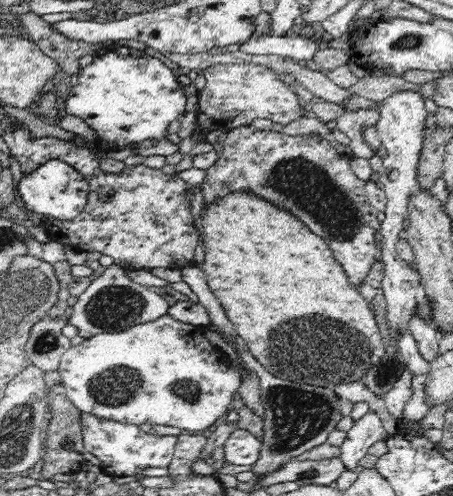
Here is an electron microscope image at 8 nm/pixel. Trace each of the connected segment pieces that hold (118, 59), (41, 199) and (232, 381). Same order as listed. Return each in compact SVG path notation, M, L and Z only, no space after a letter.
M111 43L102 47L94 56L92 64L79 72L77 84L72 86L69 95L62 102L67 115L79 116L94 129L97 142L104 144L106 150L134 149L134 144L140 144L144 140L159 141L166 138L166 128L171 122L186 116L186 95L169 67L148 56L145 50Z
M52 158L52 160L38 166L36 170L25 174L18 182L17 191L26 209L62 221L72 220L84 211L87 204L89 184L86 182L85 176L72 168L70 163Z
M166 313L152 322L146 321L122 332L102 332L84 339L79 345L71 345L62 355L58 368L66 396L82 413L100 419L138 427L150 424L206 432L219 418L227 415L242 380L226 354L210 343L205 329L206 326L186 324Z

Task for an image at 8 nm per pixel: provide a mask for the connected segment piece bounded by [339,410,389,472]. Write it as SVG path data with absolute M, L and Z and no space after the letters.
M369 410L361 420L354 423L343 444L339 446L342 449L339 458L346 471L354 471L360 460L367 456L369 448L388 437L380 418Z

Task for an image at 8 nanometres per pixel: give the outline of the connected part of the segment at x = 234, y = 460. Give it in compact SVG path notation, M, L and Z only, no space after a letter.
M243 429L234 430L223 447L226 462L234 466L256 465L262 453L262 441Z

